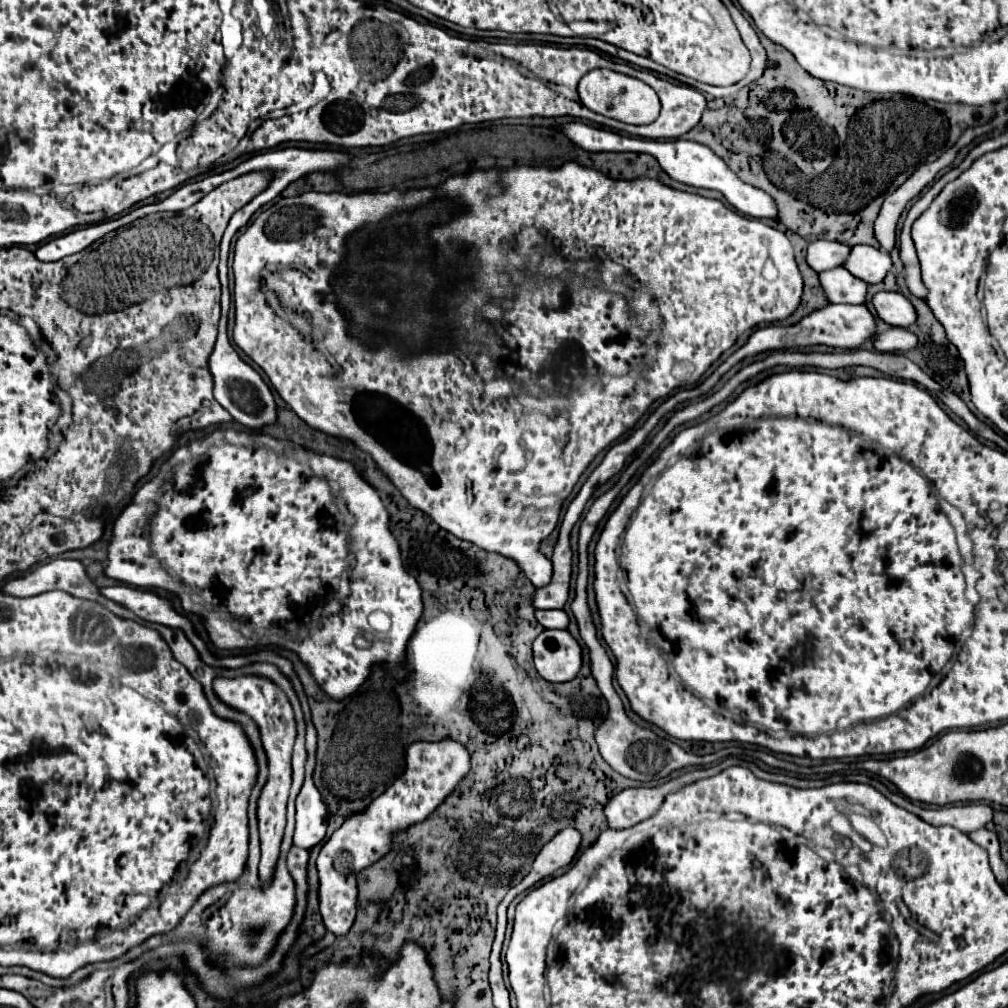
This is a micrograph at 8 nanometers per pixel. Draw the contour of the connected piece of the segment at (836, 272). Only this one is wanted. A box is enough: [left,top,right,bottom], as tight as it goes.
[818,267,866,303]

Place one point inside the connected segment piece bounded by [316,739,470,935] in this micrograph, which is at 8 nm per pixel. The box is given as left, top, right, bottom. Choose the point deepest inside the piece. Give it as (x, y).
(432, 769)

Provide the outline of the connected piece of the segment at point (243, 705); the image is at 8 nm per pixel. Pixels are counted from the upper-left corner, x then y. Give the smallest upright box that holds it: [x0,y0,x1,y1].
[214,675,296,883]

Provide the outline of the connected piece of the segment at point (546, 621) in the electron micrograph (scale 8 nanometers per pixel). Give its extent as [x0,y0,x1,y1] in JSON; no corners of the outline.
[534,611,568,629]

